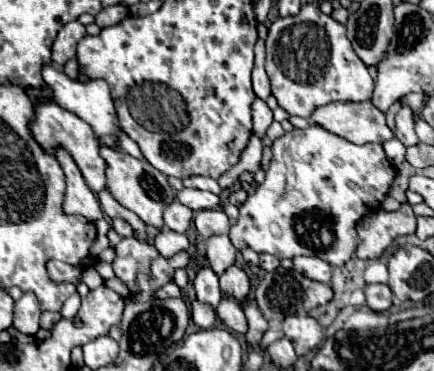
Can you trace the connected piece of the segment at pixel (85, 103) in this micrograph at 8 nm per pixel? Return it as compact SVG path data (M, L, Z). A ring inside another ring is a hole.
M45 66L43 68L43 80L53 90L53 98L49 102L55 102L61 108L81 116L83 120L89 120L89 124L95 130L95 134L99 137L100 142L106 146L115 146L115 134L121 128L119 128L115 106L113 106L113 100L111 100L111 94L109 94L109 86L107 86L105 80L89 80L89 82L81 84L77 80L67 78L61 70L57 70L53 66Z

